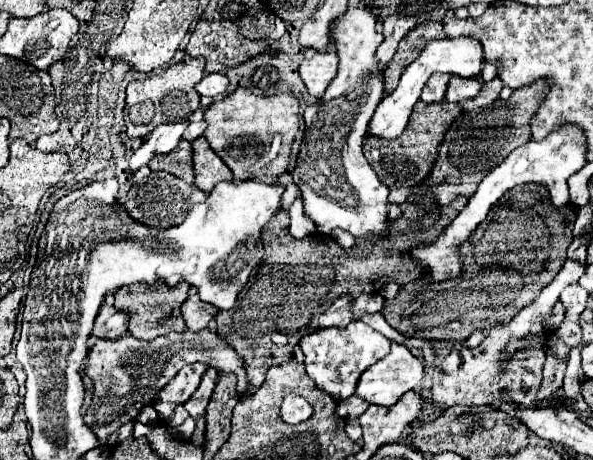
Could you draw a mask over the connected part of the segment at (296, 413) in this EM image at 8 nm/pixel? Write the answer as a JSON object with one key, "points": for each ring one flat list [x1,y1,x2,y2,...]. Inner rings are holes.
{"points":[[289,394,281,406,281,418,289,424,305,422,313,416,313,406,299,394]]}

